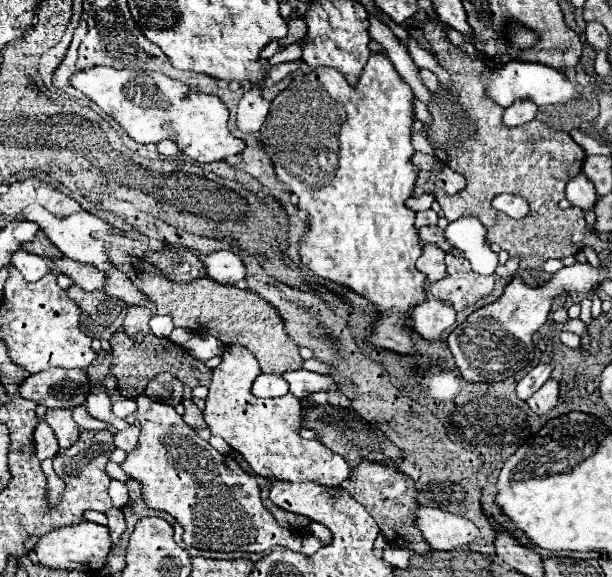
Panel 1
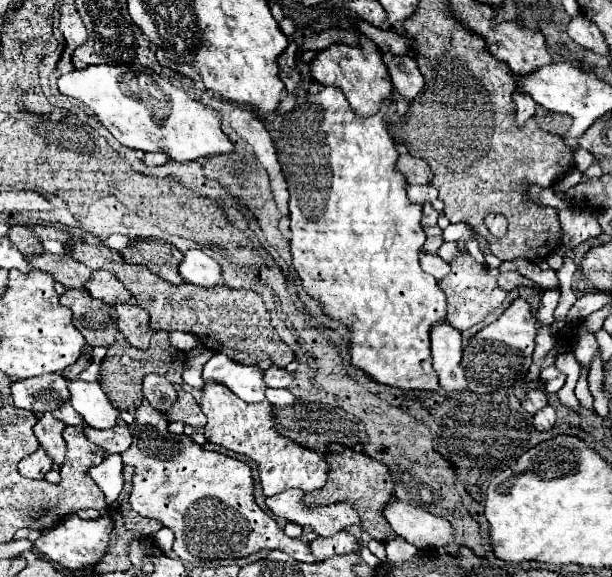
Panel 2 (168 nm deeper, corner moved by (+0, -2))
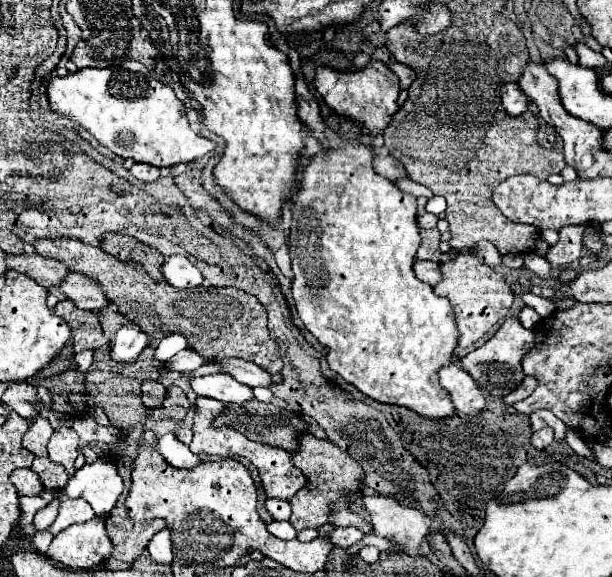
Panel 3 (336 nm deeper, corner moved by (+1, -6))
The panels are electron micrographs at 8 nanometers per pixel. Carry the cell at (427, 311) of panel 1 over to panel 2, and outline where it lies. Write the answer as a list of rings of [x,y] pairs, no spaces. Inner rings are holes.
[[[448,322],[434,326],[432,334],[432,366],[438,374],[440,388],[446,392],[468,392],[468,380],[464,368],[460,366],[462,358],[462,336]]]

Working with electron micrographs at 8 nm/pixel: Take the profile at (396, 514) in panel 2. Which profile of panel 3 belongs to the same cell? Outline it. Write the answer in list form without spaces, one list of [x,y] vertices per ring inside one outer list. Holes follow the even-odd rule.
[[[365,496],[363,506],[373,518],[373,534],[403,544],[409,552],[419,552],[421,538],[431,532],[429,518],[417,510],[399,504],[387,496]]]

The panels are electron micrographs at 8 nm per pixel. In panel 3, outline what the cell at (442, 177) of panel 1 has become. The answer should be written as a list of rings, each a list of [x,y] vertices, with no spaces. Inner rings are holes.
[[[377,156],[375,170],[377,170],[377,174],[381,174],[383,178],[387,178],[391,182],[397,182],[397,180],[407,176],[405,168],[401,166],[401,162],[395,156]]]

